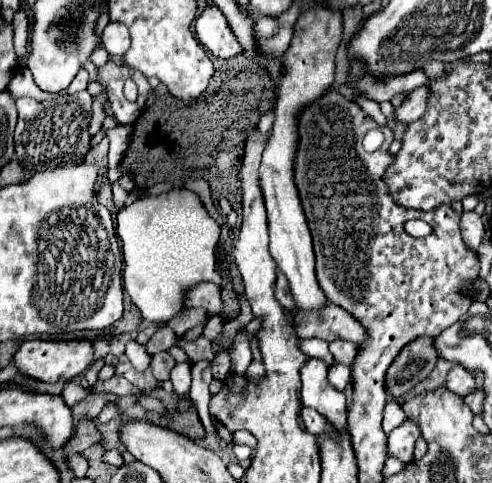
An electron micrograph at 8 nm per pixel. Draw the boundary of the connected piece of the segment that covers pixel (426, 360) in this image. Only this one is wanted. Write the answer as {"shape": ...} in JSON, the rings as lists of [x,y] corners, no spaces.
{"shape":[[[419,337],[405,345],[399,357],[393,361],[387,371],[387,391],[393,397],[401,397],[413,385],[423,381],[429,375],[429,369],[435,367],[439,353],[435,351],[433,337]]]}

